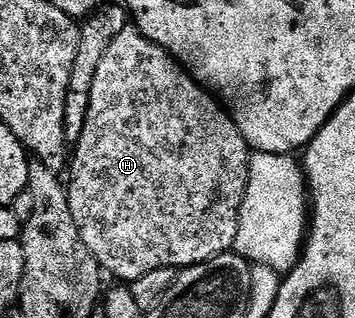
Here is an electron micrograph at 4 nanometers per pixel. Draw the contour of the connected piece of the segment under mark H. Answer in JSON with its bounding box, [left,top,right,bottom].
[66,26,249,282]

